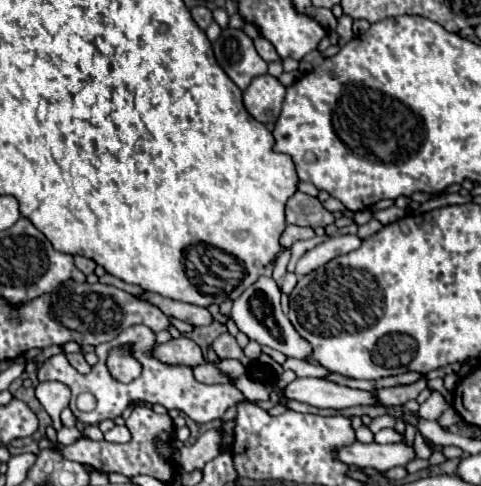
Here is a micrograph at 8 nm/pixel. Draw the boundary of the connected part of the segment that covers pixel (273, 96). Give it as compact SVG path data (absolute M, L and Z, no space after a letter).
M257 76L249 84L249 88L243 92L243 104L247 112L257 120L257 122L275 122L279 118L281 106L285 100L285 86L269 76Z

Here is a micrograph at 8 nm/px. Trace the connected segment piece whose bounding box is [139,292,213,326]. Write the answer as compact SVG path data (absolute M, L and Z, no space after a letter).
M141 294L139 298L155 304L157 308L161 308L167 316L175 316L179 320L189 322L191 326L209 326L213 322L213 316L209 314L207 308L201 306L193 306L193 304L185 304L185 302L175 302L169 298L163 298L159 294Z

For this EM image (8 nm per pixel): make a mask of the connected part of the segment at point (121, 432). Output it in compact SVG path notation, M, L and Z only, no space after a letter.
M115 426L105 434L105 440L109 442L129 442L129 430L127 426Z

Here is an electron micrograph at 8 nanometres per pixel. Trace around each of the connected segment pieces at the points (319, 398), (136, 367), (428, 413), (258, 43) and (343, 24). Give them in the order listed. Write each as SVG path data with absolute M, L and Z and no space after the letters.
M297 378L287 384L285 394L293 400L307 402L317 408L349 408L349 406L379 406L375 392L355 390L321 378Z
M133 344L111 348L107 356L107 368L115 380L135 380L141 374L141 364L133 356Z
M432 392L431 396L419 406L419 416L425 420L439 420L441 414L449 408L449 402L441 392Z
M257 38L257 40L255 40L255 48L257 48L259 56L261 56L265 62L279 62L279 60L281 60L281 58L277 56L277 50L273 48L273 44L271 44L269 40L265 40L265 38Z
M343 14L337 21L336 32L339 35L338 45L341 47L345 45L347 42L352 40L354 36L352 36L352 26L354 20L345 14Z

